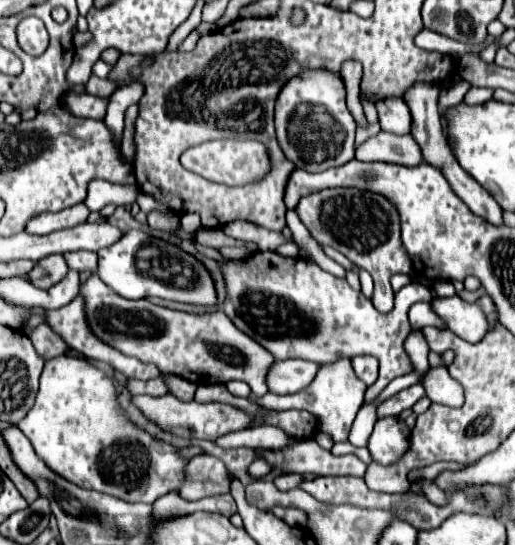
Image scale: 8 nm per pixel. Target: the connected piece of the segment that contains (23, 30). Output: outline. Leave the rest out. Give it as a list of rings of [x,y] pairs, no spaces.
[[[25,17],[17,25],[17,43],[29,55],[41,55],[49,47],[49,33],[41,19]]]

